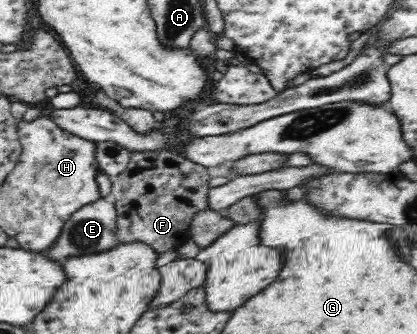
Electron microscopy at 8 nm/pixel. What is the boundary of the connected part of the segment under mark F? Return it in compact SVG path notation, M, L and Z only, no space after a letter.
M138 151L130 152L126 169L112 177L113 185L109 199L116 208L116 241L114 247L121 243L146 242L160 254L170 249L178 249L189 240L187 232L192 217L206 209L206 195L210 191L208 168L172 151Z

